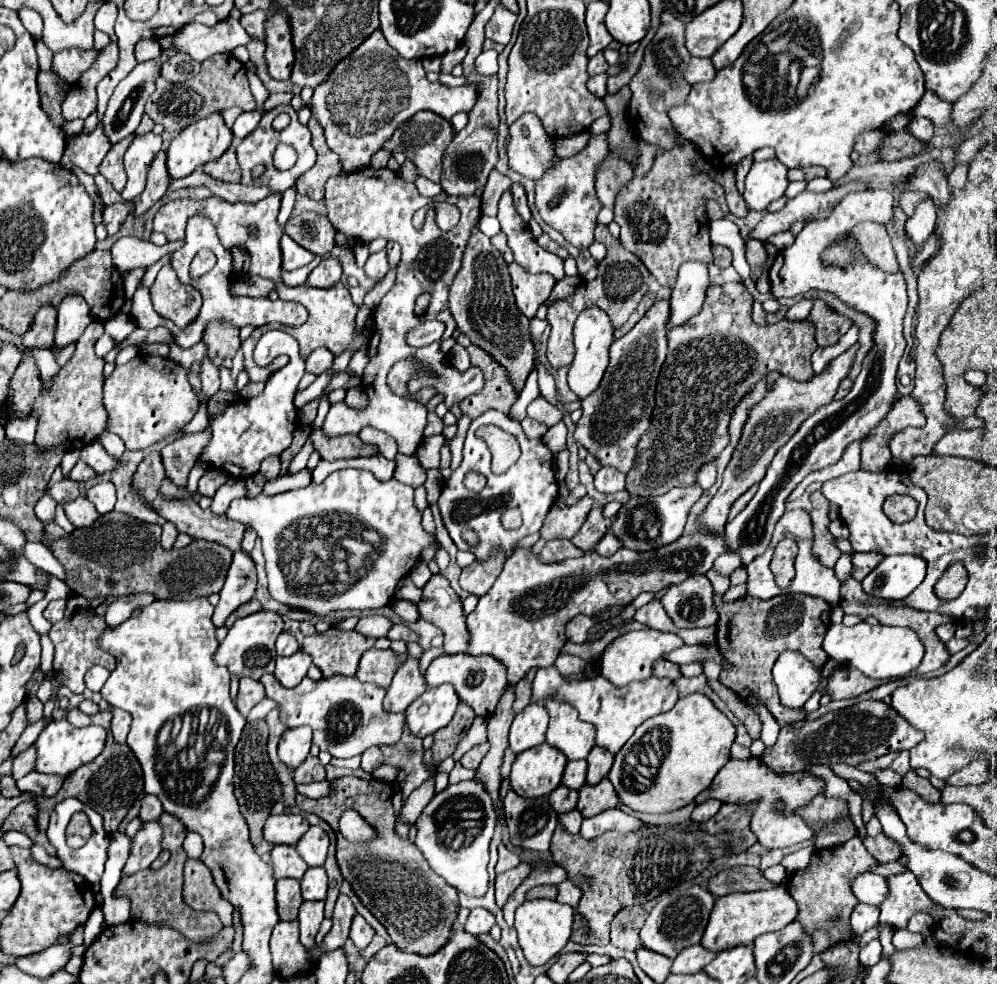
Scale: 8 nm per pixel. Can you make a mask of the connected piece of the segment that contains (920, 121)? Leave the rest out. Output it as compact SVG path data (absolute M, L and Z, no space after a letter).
M912 117L912 121L908 123L906 127L918 141L924 141L928 143L930 137L932 137L932 121L930 119L924 119L924 117Z

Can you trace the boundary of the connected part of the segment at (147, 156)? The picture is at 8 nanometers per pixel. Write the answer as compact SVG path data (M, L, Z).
M146 133L140 137L134 137L130 143L126 155L124 155L124 165L126 165L126 175L128 183L126 189L122 191L122 199L130 201L136 199L146 185L146 171L154 159L154 155L160 151L162 137L154 133Z

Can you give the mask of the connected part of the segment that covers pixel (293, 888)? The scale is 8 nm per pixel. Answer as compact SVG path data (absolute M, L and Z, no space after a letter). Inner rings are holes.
M278 879L276 881L276 907L282 921L294 921L302 905L300 883L296 879Z

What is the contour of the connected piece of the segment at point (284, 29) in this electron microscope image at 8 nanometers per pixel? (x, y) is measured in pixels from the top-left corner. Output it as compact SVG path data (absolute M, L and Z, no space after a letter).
M280 11L274 17L268 19L266 23L266 53L264 53L266 65L268 65L268 75L278 81L288 81L290 79L290 69L294 65L294 47L290 41L290 25L286 23L286 15Z

